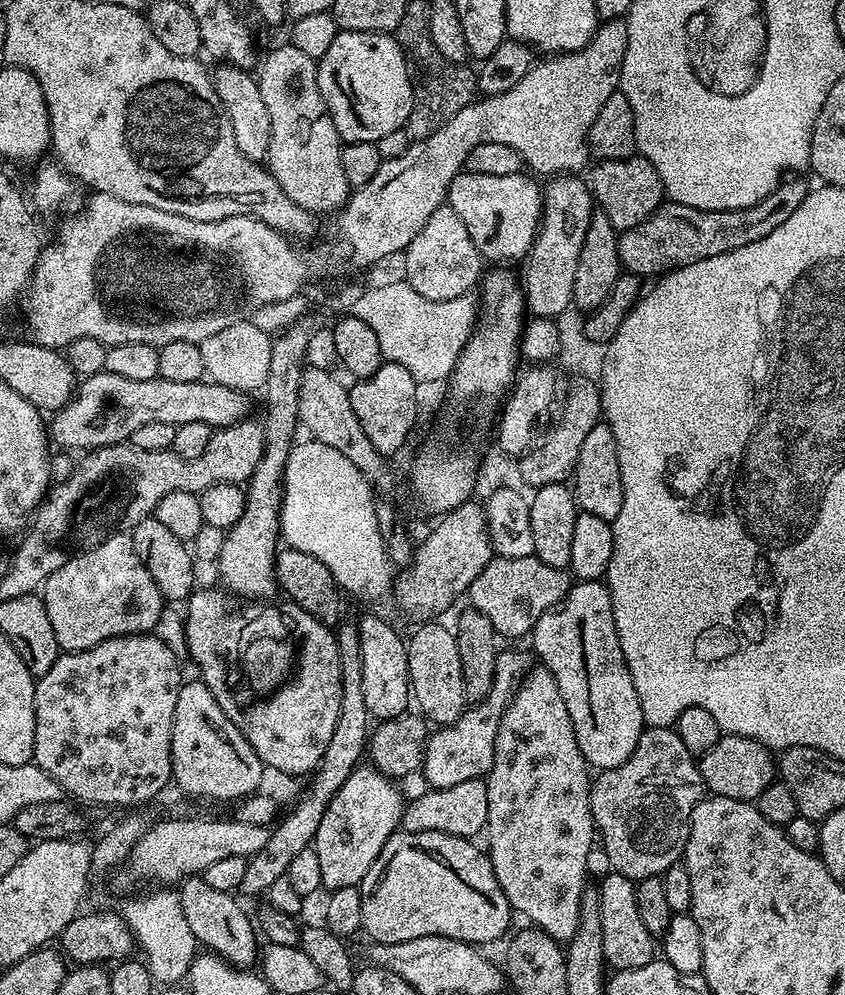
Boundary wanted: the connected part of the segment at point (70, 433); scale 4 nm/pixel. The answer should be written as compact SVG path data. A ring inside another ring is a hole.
M103 371L83 377L67 406L50 420L50 440L64 450L91 450L131 441L134 430L149 422L206 422L215 430L238 424L249 415L249 393L211 382L166 382L159 378L137 382Z

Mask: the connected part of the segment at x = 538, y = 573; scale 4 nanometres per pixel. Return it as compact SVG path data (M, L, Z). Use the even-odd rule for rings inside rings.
M534 554L526 558L496 556L486 570L474 578L466 593L466 600L471 607L490 618L494 630L501 637L527 637L542 614L551 612L564 601L569 587L570 576L565 569L546 566L546 562Z

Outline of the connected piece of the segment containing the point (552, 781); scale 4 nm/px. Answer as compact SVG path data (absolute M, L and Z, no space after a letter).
M543 666L534 668L521 679L520 687L512 695L512 701L508 704L508 709L502 714L498 726L498 738L494 744L494 762L486 777L488 785L486 797L489 807L486 851L488 859L492 861L494 874L498 878L498 886L502 886L502 894L506 894L513 913L520 915L521 912L528 919L525 921L541 928L546 934L550 934L558 941L569 942L574 938L575 932L579 930L580 903L584 889L589 883L588 859L592 856L592 840L594 844L594 837L597 835L596 825L592 823L592 811L590 810L590 794L592 793L590 775L588 776L590 766L584 761L582 750L578 750L578 738L574 734L574 726L570 722L570 710L566 710L566 701L562 699L562 690L558 690L558 682L554 682L548 668Z

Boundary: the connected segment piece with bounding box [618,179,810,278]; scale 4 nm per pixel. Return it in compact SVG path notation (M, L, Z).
M787 180L777 184L771 194L762 198L762 202L749 208L726 210L725 212L703 212L697 208L671 202L661 204L658 210L654 210L646 219L638 222L638 226L623 229L619 233L618 254L621 265L641 278L656 275L659 277L661 274L683 268L693 260L714 258L714 254L726 254L726 250L738 250L738 246L750 246L750 242L758 242L758 238L766 238L766 234L778 230L778 226L782 226L782 222L786 222L786 218L790 218L790 214L794 214L794 210L798 210L798 206L802 206L802 202L808 197L810 184L804 180Z

